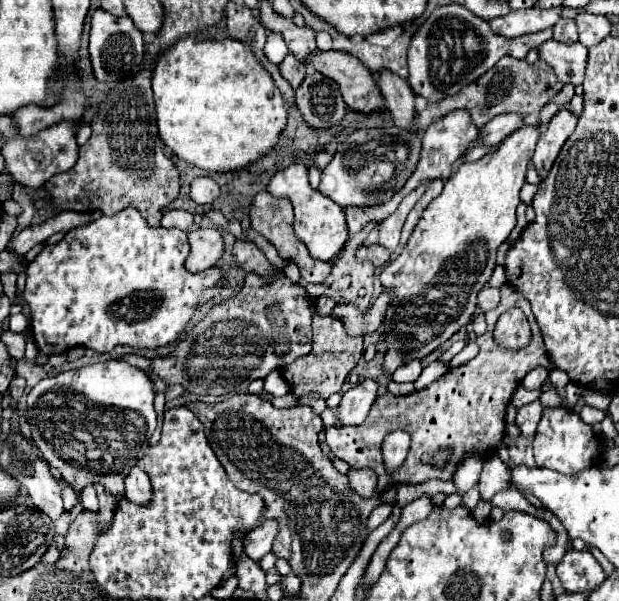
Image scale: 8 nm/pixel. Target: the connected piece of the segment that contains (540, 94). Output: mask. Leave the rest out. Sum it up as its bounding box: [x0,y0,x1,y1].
[427,56,563,128]

